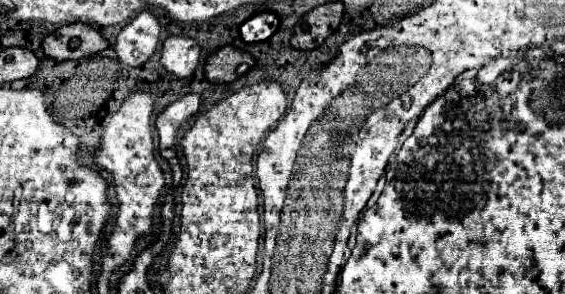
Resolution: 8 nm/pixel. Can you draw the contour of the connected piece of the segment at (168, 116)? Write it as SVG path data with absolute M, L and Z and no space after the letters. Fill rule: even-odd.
M197 93L191 95L183 95L181 99L177 99L175 103L171 103L159 117L157 117L157 131L159 131L159 149L163 153L163 157L169 159L171 167L173 167L173 183L179 185L181 181L181 165L177 159L177 151L175 151L175 143L177 143L177 133L181 129L183 123L187 123L199 109L203 97Z

